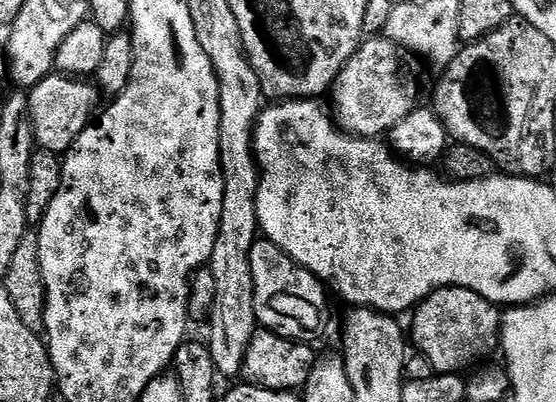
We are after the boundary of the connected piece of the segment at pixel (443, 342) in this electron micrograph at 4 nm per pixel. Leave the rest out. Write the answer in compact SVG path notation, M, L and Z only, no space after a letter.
M442 287L433 291L426 299L423 299L417 307L413 308L414 335L412 331L412 343L421 354L428 357L428 361L438 373L458 373L469 363L482 359L490 350L497 348L500 343L500 311L493 303L489 303L480 293L476 293L467 287Z

